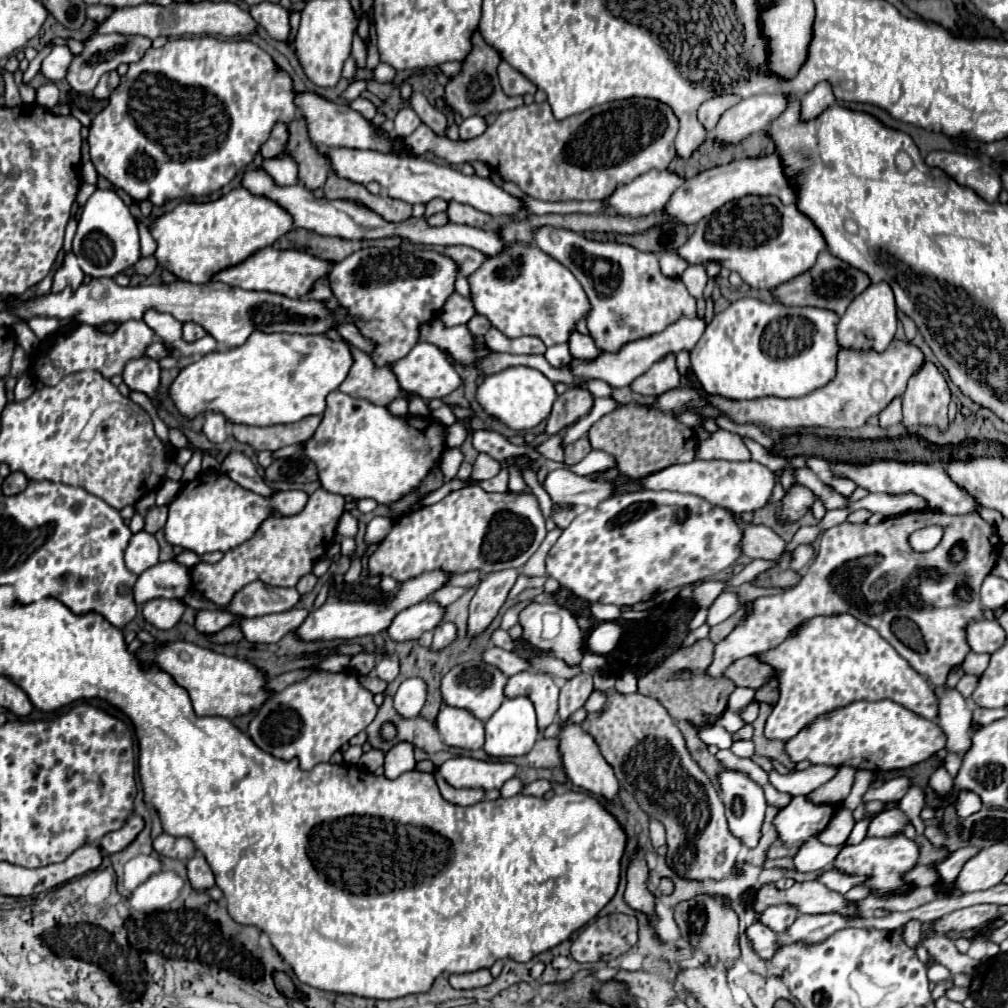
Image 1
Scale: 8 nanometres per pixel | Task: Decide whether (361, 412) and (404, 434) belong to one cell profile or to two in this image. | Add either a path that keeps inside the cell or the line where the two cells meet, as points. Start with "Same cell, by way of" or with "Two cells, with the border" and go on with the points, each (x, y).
Same cell, by way of (382, 423)

